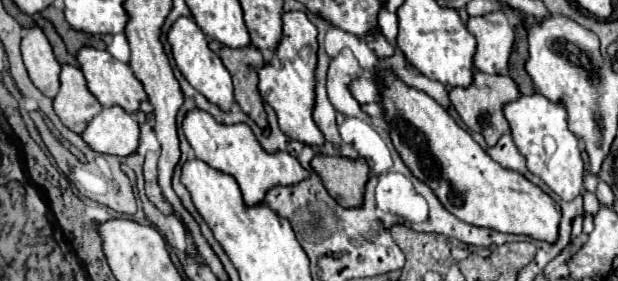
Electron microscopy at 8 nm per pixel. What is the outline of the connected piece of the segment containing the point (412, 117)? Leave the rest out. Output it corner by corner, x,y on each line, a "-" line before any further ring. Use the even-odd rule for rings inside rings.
382,71
380,77
384,81
380,87
384,119
396,151
406,167
436,193
452,215
476,227
556,243
562,211
550,195
524,175
500,167
432,97
406,87
388,71

